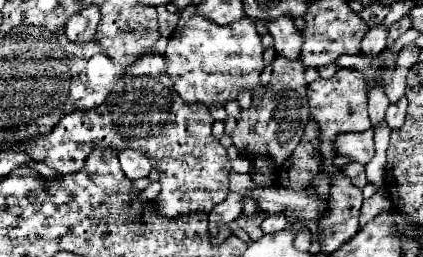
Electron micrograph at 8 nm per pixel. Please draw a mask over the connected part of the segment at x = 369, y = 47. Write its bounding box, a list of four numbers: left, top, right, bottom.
[361,26,387,56]

